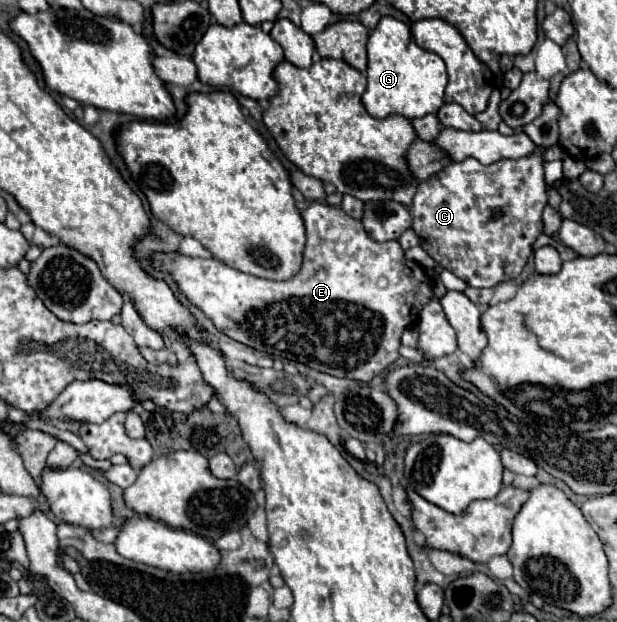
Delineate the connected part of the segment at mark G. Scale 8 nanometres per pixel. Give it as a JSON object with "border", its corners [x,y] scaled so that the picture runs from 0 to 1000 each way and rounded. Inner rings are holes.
{"border":[[[619,27],[600,53],[593,124],[596,140],[587,153],[587,166],[609,191],[622,191],[629,185],[674,191],[694,182],[710,182],[720,169],[720,143],[726,133],[720,98],[713,88],[681,79],[665,56],[665,43],[639,27]]]}

